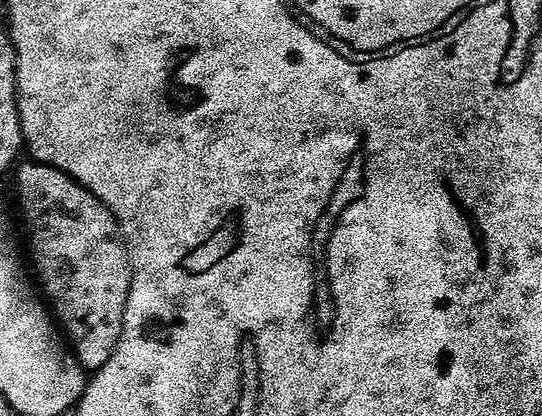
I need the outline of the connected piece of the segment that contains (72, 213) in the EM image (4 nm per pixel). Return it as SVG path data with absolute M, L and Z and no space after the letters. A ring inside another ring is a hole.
M22 163L16 169L17 200L21 203L25 224L29 227L29 248L33 251L33 264L37 267L37 276L41 279L42 286L45 287L44 295L55 313L56 323L63 329L73 355L86 373L92 374L107 366L111 354L115 354L119 346L125 307L133 281L133 265L119 225L104 202L95 199L66 172L52 168L49 164L28 163Z

